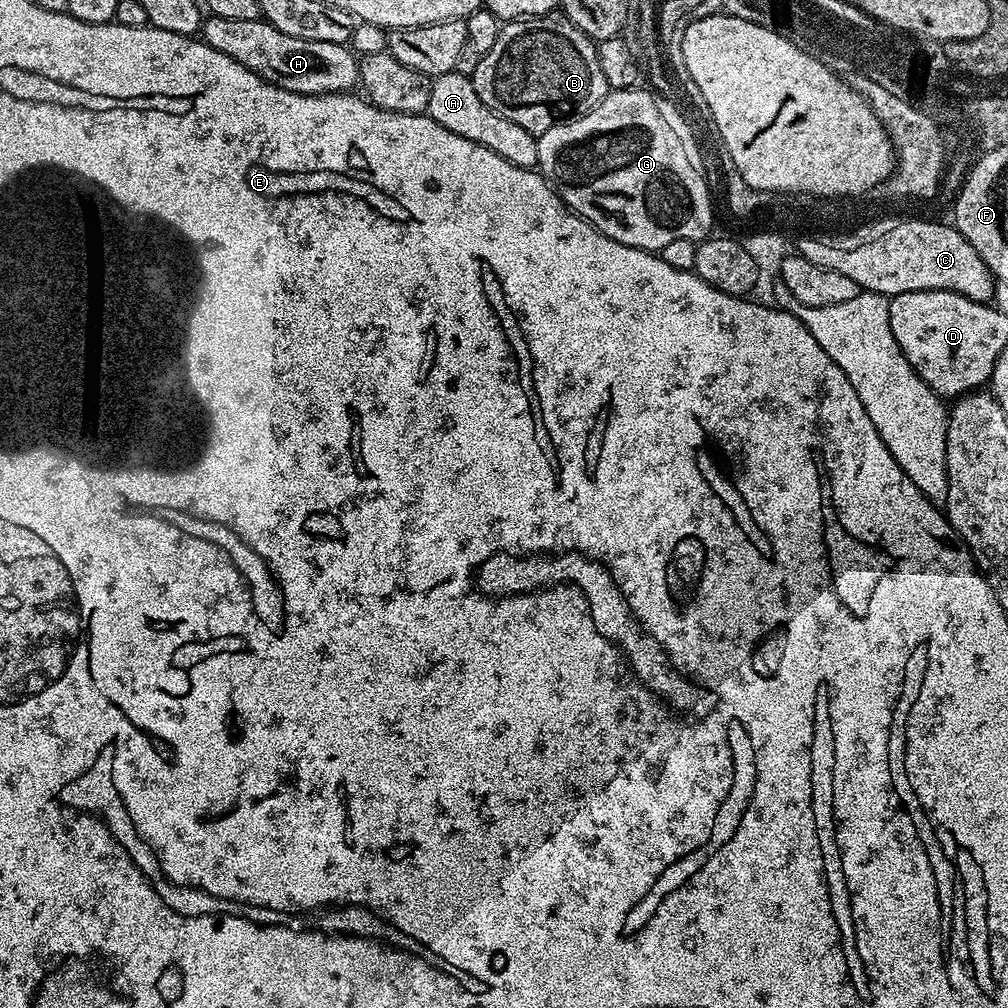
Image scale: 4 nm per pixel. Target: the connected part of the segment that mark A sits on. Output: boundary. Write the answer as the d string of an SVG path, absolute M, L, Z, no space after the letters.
M460 70L447 72L432 80L430 102L426 113L429 118L438 122L438 126L446 126L446 130L450 130L450 134L462 134L462 138L470 138L470 142L478 142L478 146L490 150L492 155L506 158L506 162L513 164L518 170L535 169L538 165L537 137L532 136L526 130L522 130L522 126L514 126L514 122L502 118L502 114L490 110L490 106L486 106L486 102L482 102L482 98L478 98L478 90L474 90L471 75L464 73L463 76L462 72Z

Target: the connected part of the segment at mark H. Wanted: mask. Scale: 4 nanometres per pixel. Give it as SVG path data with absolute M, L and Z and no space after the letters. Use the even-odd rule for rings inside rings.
M209 15L202 24L202 39L214 50L234 58L266 82L282 90L303 96L321 96L331 92L347 92L357 87L360 66L351 47L334 42L318 42L306 38L290 38L263 18L239 20Z

